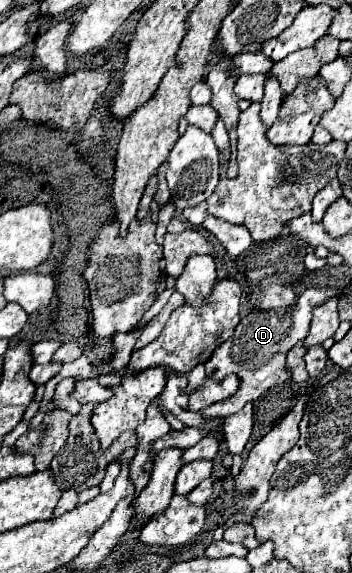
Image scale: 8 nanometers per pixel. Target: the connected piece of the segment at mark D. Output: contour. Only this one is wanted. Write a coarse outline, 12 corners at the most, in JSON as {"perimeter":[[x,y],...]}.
{"perimeter":[[334,286],[244,316],[206,362],[206,374],[242,384],[200,412],[226,418],[286,382],[286,352],[306,338],[312,310]]}

